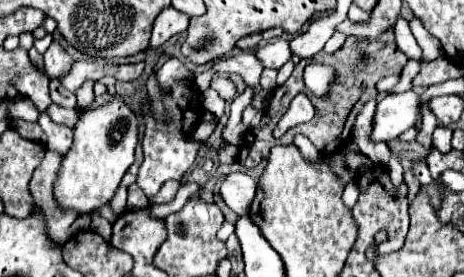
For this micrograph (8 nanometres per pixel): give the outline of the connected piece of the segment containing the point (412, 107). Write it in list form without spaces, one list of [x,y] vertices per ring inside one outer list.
[[[415,91],[387,95],[377,103],[371,127],[371,141],[393,141],[403,131],[411,129],[419,115],[419,97]]]

